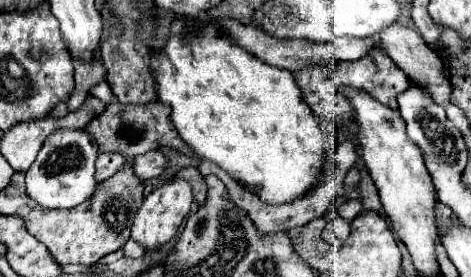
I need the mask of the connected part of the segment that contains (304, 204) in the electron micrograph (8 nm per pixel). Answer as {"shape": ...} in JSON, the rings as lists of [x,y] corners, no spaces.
{"shape":[[[202,160],[202,164],[198,164],[196,168],[198,168],[198,172],[200,172],[200,176],[202,176],[202,178],[206,178],[206,176],[210,176],[210,174],[218,176],[218,178],[224,182],[224,186],[226,186],[228,196],[232,198],[232,202],[234,202],[238,208],[246,210],[246,214],[252,218],[254,226],[256,226],[262,234],[288,232],[288,230],[292,230],[292,228],[304,226],[306,222],[310,222],[310,220],[314,220],[314,218],[322,216],[322,214],[330,208],[330,204],[332,204],[334,196],[342,196],[342,194],[344,194],[344,186],[342,186],[342,184],[338,184],[338,182],[334,180],[334,176],[326,172],[326,174],[322,176],[322,180],[314,186],[314,190],[310,190],[304,198],[298,198],[296,202],[290,202],[288,206],[268,206],[268,204],[262,204],[262,202],[260,202],[260,198],[256,198],[256,194],[252,194],[248,188],[240,186],[238,182],[234,182],[234,180],[232,180],[232,178],[230,178],[222,168],[218,168],[214,162],[210,162],[210,160]]]}

